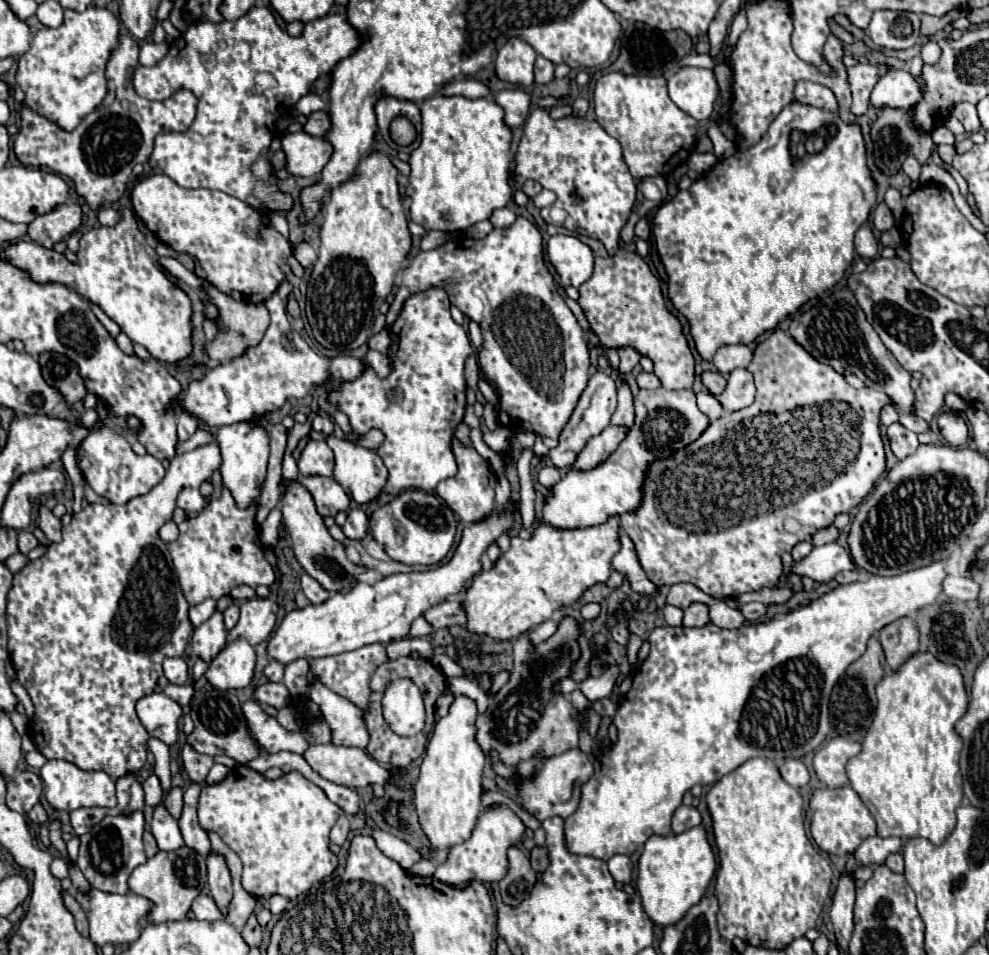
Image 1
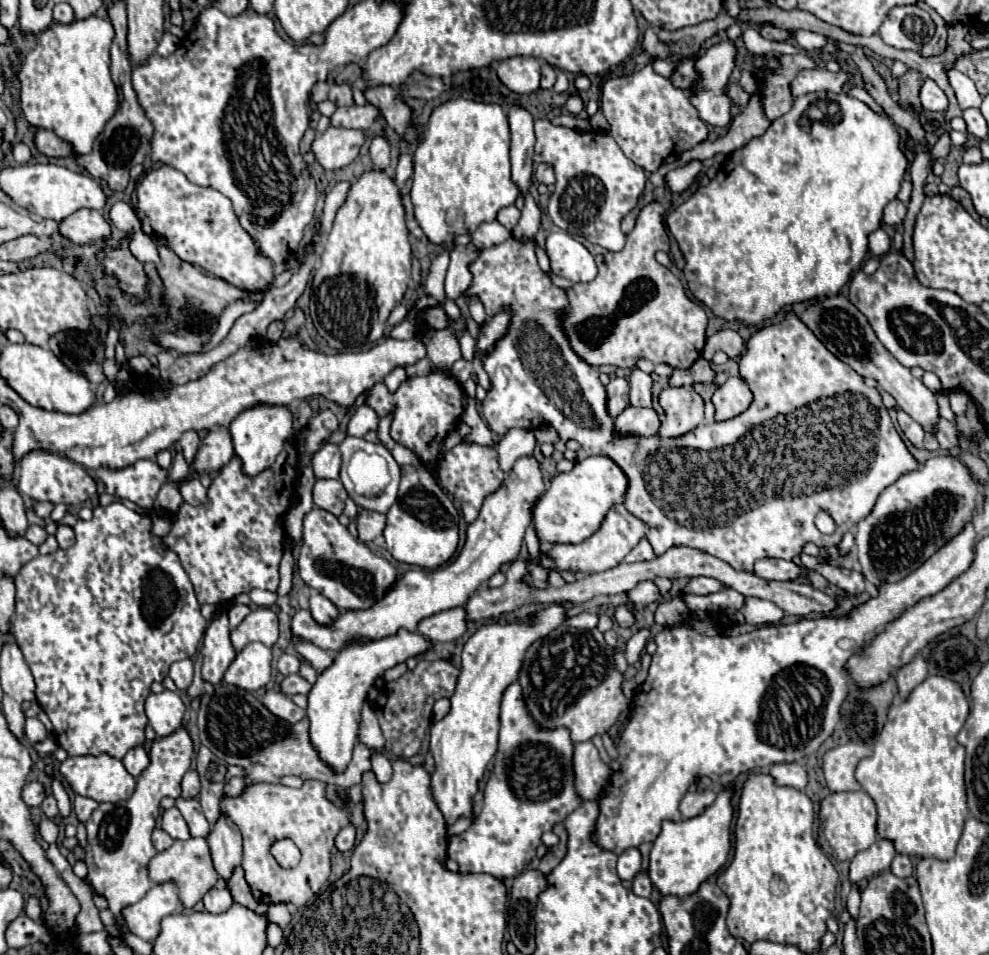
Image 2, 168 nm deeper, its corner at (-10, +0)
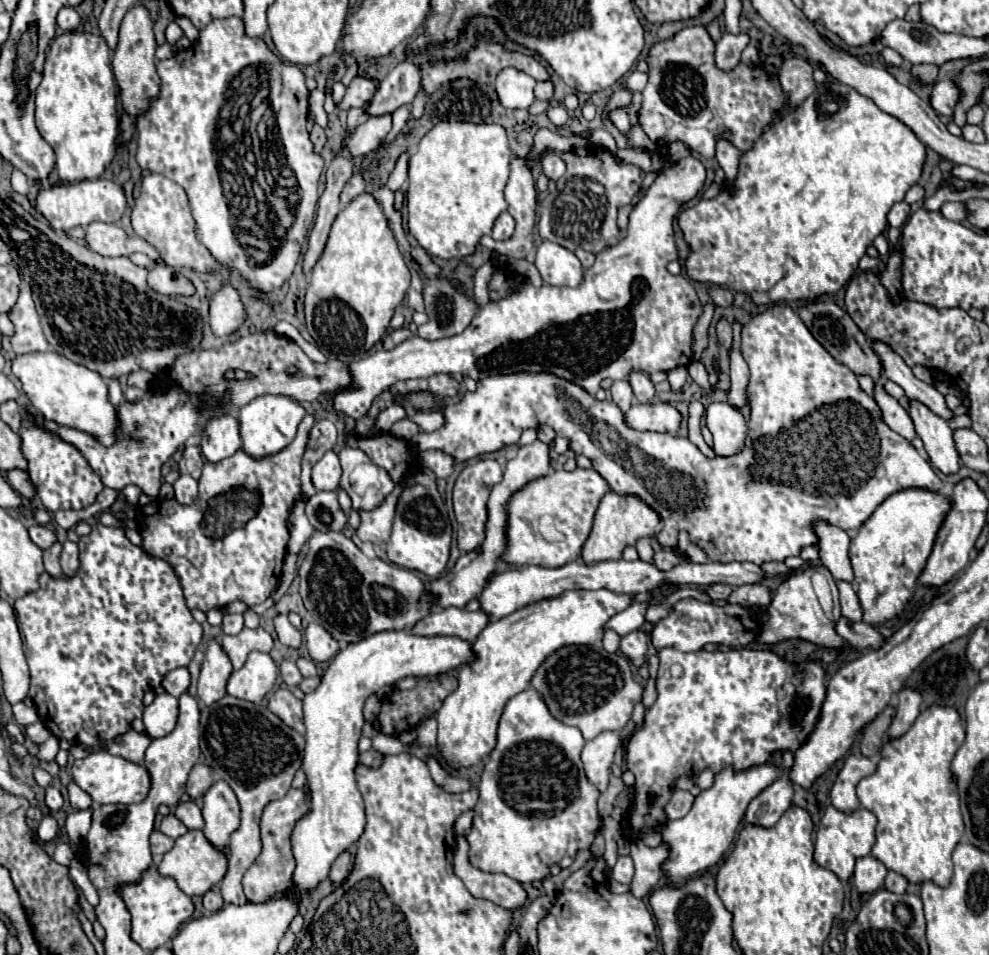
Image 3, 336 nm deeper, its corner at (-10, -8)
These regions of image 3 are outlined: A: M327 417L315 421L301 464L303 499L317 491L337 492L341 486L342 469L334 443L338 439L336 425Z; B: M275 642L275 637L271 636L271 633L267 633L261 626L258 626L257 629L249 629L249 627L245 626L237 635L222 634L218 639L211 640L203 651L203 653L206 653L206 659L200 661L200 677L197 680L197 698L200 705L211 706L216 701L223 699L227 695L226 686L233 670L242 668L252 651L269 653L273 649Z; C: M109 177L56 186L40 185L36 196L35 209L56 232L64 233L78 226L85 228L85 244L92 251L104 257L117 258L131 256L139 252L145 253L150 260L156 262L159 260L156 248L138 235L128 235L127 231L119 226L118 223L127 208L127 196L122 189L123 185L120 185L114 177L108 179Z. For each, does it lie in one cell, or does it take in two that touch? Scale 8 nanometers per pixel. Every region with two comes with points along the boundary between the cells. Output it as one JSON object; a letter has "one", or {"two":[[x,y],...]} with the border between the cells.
{"A":{"two":[[335,449],[328,450],[313,465],[310,471],[310,480],[317,490]]},"B":{"two":[[218,639],[219,646],[229,659],[233,669]]},"C":{"two":[[117,223],[92,221],[85,228]]}}

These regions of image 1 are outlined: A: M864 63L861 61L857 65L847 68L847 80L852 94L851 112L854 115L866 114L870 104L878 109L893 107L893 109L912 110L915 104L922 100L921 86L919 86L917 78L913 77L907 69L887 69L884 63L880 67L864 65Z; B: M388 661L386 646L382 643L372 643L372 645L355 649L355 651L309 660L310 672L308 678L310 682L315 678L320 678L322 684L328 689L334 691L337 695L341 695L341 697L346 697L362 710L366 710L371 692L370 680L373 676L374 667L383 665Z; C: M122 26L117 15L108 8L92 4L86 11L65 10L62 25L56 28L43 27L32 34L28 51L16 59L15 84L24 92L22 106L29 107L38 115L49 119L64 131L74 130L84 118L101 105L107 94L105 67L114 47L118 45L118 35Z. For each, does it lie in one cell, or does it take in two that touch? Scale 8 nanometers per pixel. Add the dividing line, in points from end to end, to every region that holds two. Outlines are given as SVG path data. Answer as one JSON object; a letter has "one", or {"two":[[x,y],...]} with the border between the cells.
{"A":{"two":[[887,69],[871,88],[869,96],[871,103]]},"B":"one","C":"one"}

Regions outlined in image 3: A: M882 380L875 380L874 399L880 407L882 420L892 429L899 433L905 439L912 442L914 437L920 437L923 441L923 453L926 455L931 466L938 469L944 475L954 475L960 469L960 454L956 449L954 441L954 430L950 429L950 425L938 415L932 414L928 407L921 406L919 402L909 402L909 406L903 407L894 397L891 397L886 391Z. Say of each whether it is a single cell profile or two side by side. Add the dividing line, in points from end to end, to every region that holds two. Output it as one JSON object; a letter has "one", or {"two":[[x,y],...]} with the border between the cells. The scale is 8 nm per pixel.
{"A":{"two":[[907,409],[913,423],[917,436]]}}

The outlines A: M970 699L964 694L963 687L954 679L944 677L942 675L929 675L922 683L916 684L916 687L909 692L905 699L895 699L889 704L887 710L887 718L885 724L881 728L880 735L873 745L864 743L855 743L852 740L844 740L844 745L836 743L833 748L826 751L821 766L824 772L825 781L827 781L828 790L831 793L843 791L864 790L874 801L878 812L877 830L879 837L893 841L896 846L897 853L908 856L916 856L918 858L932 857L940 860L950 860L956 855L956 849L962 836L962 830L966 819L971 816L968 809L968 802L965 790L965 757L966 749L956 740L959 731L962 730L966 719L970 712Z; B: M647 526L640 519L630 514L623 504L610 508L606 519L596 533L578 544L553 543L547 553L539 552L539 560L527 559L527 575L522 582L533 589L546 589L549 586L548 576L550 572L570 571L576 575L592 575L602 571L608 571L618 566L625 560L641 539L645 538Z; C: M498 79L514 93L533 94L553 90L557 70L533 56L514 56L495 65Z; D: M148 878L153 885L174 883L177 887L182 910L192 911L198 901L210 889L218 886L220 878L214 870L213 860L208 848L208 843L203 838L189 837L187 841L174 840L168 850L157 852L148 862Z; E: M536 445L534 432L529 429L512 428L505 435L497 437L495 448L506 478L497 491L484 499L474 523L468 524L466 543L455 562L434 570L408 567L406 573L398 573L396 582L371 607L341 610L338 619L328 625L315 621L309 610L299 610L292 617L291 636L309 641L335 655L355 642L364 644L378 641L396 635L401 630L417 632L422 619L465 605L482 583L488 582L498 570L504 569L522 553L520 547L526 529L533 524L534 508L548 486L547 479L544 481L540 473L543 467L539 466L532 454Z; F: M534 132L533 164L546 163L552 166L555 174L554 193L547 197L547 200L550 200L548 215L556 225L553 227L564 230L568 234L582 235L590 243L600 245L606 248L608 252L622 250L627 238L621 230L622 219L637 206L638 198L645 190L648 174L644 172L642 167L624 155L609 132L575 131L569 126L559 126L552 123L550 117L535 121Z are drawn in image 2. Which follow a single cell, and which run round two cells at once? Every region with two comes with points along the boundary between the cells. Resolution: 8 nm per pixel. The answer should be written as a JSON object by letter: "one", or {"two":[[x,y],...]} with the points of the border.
{"A":{"two":[[872,745],[872,752],[855,767],[855,780],[861,789]]},"B":"one","C":{"two":[[541,61],[539,82],[541,90]]},"D":"one","E":{"two":[[532,456],[520,458],[507,474]]},"F":"one"}

